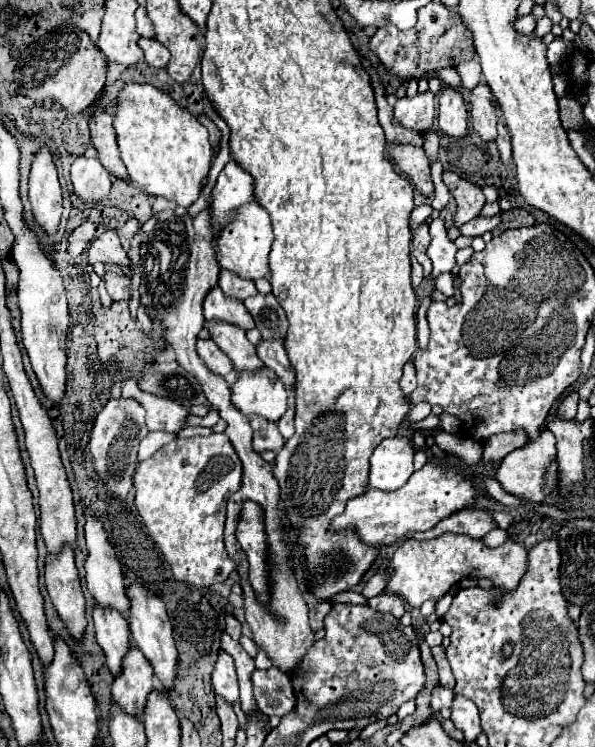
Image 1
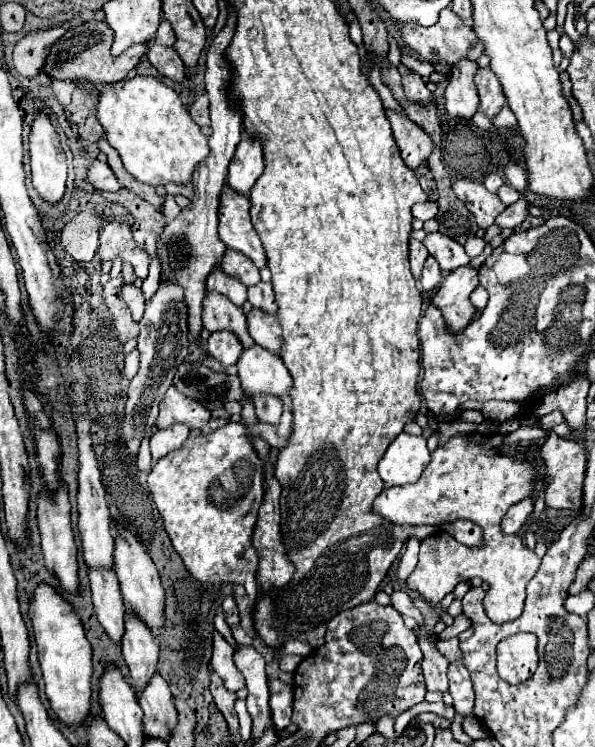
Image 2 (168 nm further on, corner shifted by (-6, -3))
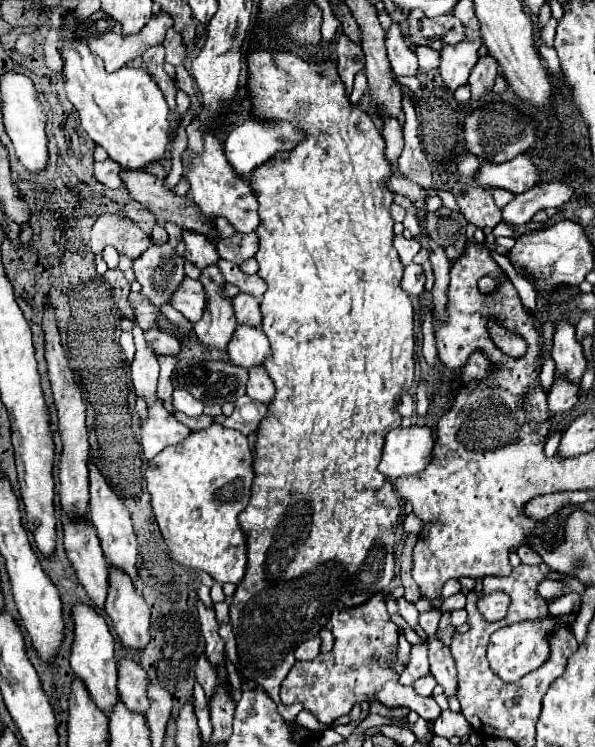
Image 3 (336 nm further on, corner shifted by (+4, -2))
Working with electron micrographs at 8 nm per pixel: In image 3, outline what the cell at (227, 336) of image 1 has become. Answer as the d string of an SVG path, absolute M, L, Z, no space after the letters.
M184 278L182 286L178 286L178 290L174 290L174 294L170 298L170 304L180 314L184 314L184 318L188 318L190 322L198 322L202 318L204 304L206 304L202 284L198 280Z

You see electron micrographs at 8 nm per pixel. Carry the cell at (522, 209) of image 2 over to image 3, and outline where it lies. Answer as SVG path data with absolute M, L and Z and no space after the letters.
M548 182L540 184L524 194L518 194L504 210L502 218L504 222L512 226L526 224L540 208L558 208L574 196L574 188L566 182Z

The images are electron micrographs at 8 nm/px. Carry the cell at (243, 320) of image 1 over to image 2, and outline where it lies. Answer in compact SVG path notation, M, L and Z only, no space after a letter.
M216 269L212 271L212 275L208 275L206 289L228 297L232 303L236 303L236 307L242 307L246 303L246 287L240 281L224 275L222 269Z

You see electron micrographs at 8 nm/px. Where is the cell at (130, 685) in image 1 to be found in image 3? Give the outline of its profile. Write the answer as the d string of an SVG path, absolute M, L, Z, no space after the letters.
M110 566L108 598L104 604L106 614L112 618L114 630L122 644L134 650L146 648L150 642L150 610L144 598L136 592L130 576Z

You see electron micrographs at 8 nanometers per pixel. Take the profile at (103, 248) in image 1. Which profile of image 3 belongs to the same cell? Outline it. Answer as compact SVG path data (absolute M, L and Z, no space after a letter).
M102 214L92 228L92 252L100 254L106 246L114 246L120 254L138 258L150 244L152 238L138 228L130 218L118 214Z

